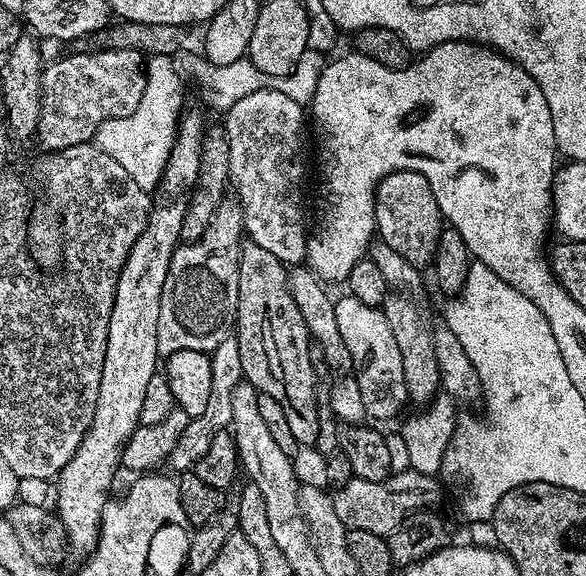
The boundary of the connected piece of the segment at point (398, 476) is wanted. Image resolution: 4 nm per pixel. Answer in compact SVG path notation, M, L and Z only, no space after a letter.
M412 470L404 471L396 471L381 482L369 482L358 478L350 480L331 496L333 506L337 510L337 518L341 518L348 530L369 530L369 534L386 538L393 530L397 530L397 526L401 526L401 522L410 512L435 506L439 500L438 479L434 475Z

